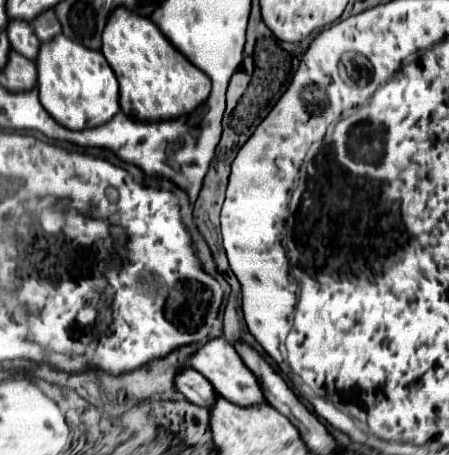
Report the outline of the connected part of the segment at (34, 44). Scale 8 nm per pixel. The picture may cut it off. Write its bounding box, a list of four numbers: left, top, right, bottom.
[8,21,40,61]

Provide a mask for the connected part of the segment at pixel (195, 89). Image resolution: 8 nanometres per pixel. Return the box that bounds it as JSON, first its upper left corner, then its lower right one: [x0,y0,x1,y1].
[102,9,210,121]

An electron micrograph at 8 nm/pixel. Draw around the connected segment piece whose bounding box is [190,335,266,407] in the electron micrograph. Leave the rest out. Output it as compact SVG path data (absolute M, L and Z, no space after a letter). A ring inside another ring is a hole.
M222 335L210 339L202 349L198 349L190 357L190 367L200 371L224 399L230 399L230 403L238 403L240 407L250 407L250 405L266 401L260 387L258 387L258 381L252 375L252 371L242 363L234 345L230 345Z

